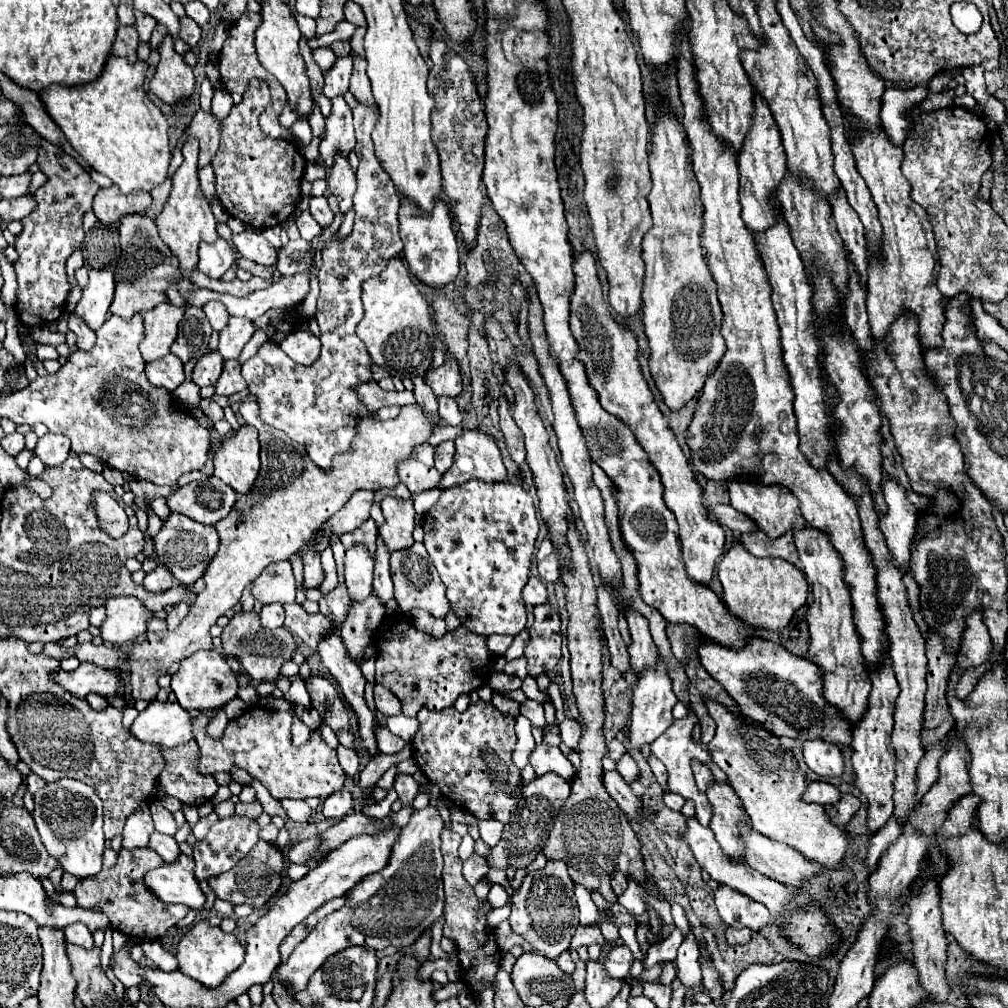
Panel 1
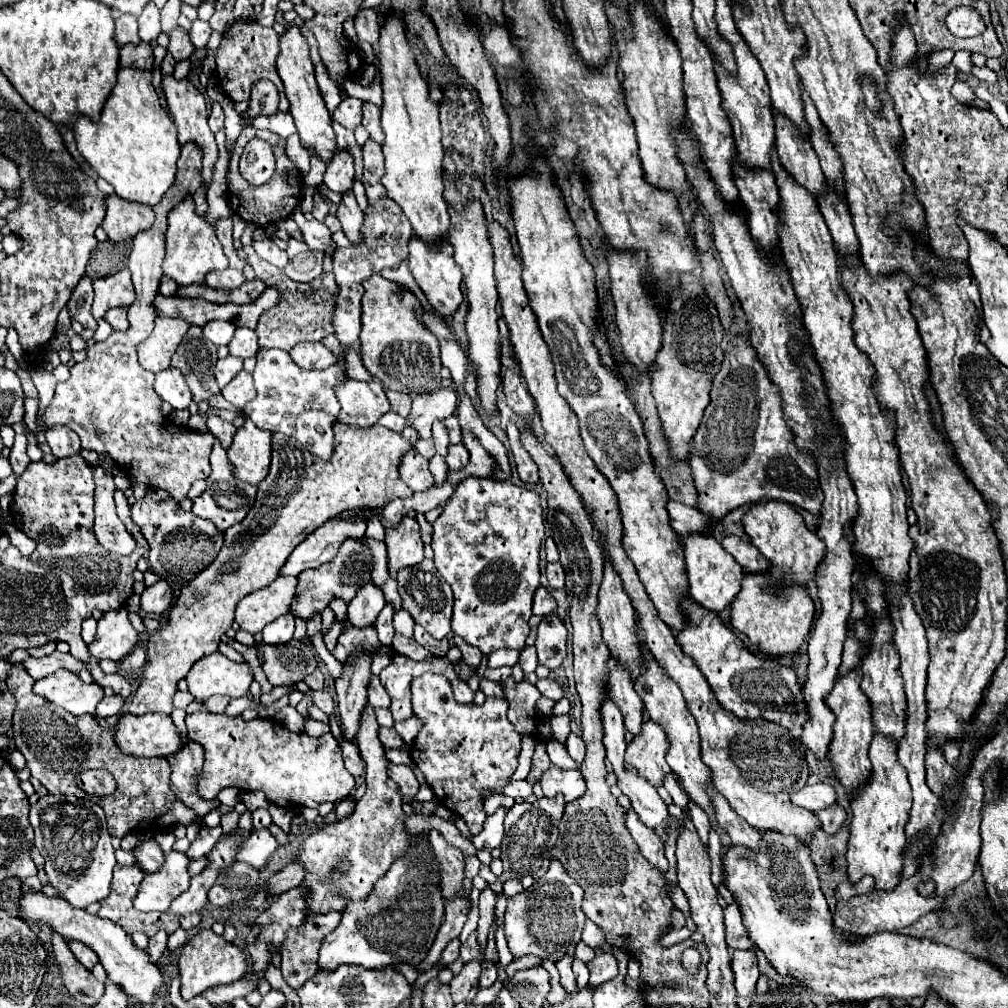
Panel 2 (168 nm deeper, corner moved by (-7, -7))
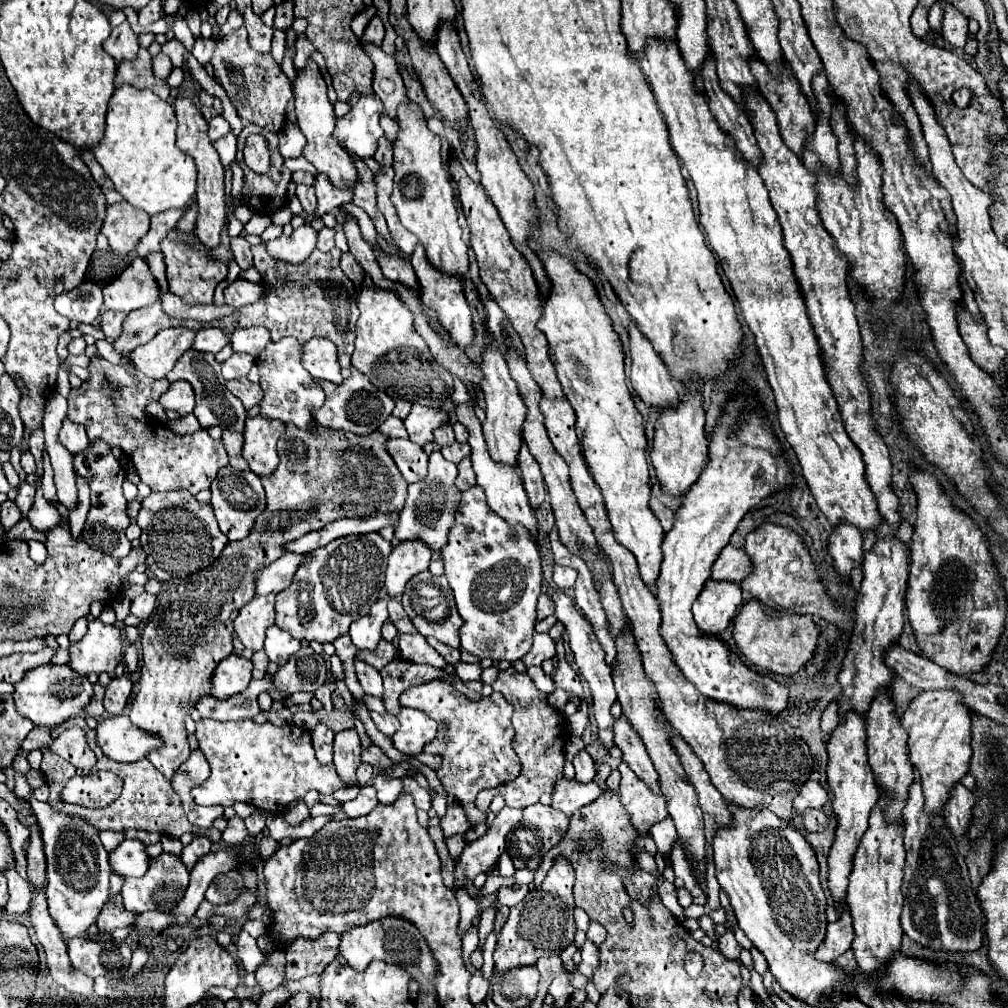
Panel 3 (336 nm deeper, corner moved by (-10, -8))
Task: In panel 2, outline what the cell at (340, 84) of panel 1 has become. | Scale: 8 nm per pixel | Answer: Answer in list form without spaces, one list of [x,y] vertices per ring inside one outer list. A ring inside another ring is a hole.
[[[348,97],[336,107],[336,111],[332,113],[332,119],[346,129],[354,129],[362,123],[362,105],[364,101]]]

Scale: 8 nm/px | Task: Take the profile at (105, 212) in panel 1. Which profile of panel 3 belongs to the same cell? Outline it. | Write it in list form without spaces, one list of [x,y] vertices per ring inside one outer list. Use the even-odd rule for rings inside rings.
[[[119,202],[113,206],[107,206],[107,216],[103,220],[101,232],[107,236],[109,246],[117,252],[131,252],[137,242],[147,234],[149,230],[149,214],[133,208],[127,202]]]

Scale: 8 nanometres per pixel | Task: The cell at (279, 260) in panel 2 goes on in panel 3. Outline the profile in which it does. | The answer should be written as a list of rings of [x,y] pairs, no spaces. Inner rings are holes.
[[[303,224],[297,230],[293,230],[293,236],[281,236],[277,240],[267,242],[267,252],[275,260],[283,260],[287,264],[301,264],[309,258],[309,254],[315,250],[315,238],[317,232]]]

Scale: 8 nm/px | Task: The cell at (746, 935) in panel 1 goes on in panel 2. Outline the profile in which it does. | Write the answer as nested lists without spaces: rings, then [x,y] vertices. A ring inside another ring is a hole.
[[[734,951],[732,953],[732,971],[734,971],[736,995],[750,997],[756,989],[758,977],[760,977],[754,951]]]

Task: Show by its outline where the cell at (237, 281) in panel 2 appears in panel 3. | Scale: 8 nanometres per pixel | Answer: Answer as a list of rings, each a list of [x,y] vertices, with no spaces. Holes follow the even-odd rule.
[[[237,278],[233,282],[229,282],[225,288],[223,288],[223,294],[225,294],[225,302],[229,306],[235,306],[235,308],[241,308],[245,304],[251,304],[255,300],[259,300],[259,294],[261,294],[261,286],[259,284],[253,284],[253,282],[247,282],[243,278]]]

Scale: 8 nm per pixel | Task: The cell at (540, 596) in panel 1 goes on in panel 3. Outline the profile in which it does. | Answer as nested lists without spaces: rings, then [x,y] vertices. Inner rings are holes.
[[[541,594],[539,596],[539,604],[537,604],[537,620],[543,620],[547,616],[551,616],[555,610],[555,602],[549,594]]]

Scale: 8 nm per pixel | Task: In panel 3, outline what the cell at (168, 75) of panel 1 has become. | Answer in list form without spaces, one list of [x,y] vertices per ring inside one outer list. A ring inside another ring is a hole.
[[[177,98],[175,100],[175,114],[177,114],[177,146],[189,154],[195,160],[195,166],[199,170],[197,178],[197,206],[199,216],[195,224],[195,236],[209,248],[219,246],[219,234],[225,224],[225,168],[221,166],[219,154],[213,148],[213,142],[209,140],[209,124],[201,110],[189,100],[189,98]]]

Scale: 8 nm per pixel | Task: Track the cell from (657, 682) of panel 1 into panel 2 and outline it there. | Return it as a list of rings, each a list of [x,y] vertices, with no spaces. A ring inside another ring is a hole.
[[[648,719],[642,723],[642,733],[626,747],[624,763],[628,769],[636,769],[640,777],[644,777],[650,785],[660,787],[664,783],[664,777],[672,771],[664,759],[666,751],[668,741],[662,727]]]

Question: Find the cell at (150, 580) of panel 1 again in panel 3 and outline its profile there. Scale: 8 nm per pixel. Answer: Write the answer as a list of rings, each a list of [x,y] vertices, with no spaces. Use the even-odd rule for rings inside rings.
[[[143,592],[141,596],[137,596],[133,602],[131,602],[131,614],[139,616],[141,620],[147,620],[153,610],[155,610],[155,602],[157,602],[157,596],[155,594],[149,594],[149,592]]]

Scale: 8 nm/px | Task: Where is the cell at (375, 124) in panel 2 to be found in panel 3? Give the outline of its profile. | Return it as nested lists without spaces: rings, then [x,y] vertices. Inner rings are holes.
[[[381,136],[379,138],[379,146],[377,146],[377,152],[375,152],[375,160],[379,164],[391,164],[391,160],[393,160],[393,148],[391,148],[391,142],[387,140],[387,136]]]

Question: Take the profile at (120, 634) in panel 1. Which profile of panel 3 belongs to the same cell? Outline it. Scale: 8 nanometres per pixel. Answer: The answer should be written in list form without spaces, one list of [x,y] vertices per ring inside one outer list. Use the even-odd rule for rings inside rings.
[[[89,620],[89,632],[79,644],[71,648],[69,666],[83,674],[101,674],[107,672],[115,676],[115,666],[123,660],[125,638],[115,624],[103,624],[101,620]]]

